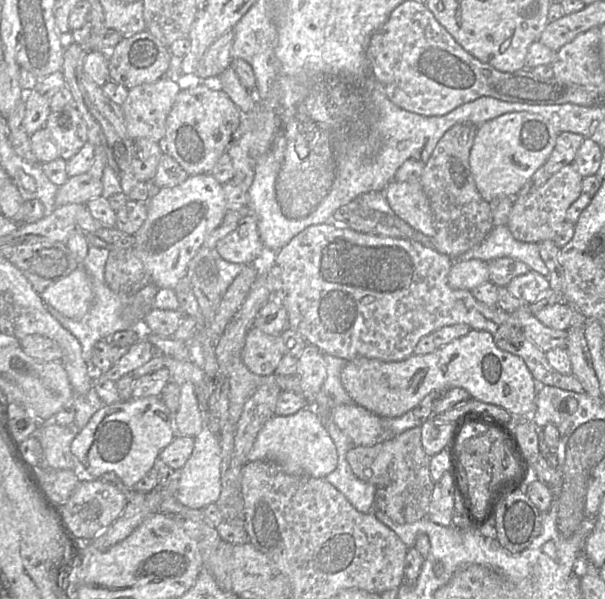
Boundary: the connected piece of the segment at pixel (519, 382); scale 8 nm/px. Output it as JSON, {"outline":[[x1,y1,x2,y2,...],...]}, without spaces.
{"outline":[[475,329,432,353,412,354,402,361,355,358,347,361,340,379,353,403,389,418,411,411,430,392,451,387,463,388,472,398,502,407,514,417,530,417,540,387,523,359,498,348,489,332]]}

